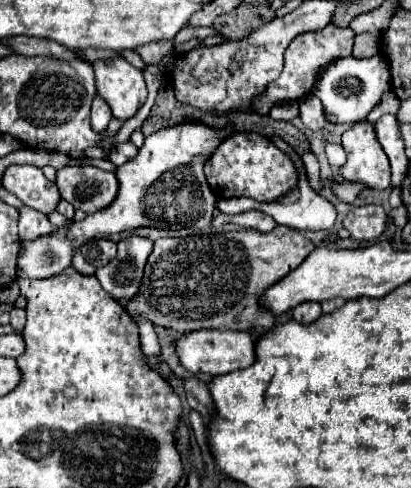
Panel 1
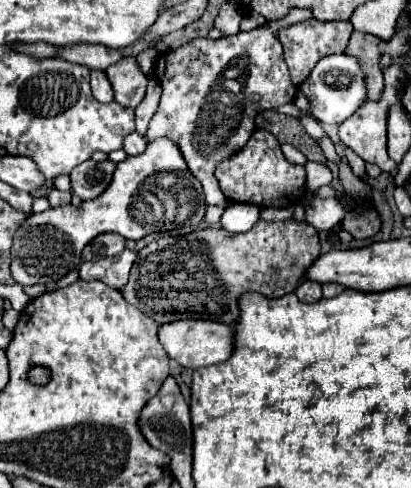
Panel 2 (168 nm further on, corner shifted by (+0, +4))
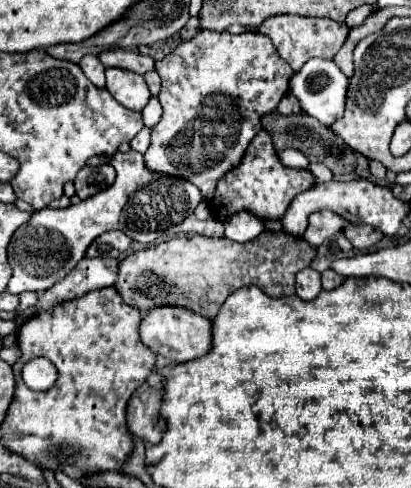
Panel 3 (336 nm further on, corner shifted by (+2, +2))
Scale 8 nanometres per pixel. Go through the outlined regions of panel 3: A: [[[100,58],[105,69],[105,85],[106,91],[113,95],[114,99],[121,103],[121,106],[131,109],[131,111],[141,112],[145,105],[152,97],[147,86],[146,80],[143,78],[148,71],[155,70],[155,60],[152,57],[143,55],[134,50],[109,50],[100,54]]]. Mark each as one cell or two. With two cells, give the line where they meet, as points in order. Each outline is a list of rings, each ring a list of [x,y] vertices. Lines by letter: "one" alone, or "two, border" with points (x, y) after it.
A: two, border (106, 68), (118, 66), (142, 75)

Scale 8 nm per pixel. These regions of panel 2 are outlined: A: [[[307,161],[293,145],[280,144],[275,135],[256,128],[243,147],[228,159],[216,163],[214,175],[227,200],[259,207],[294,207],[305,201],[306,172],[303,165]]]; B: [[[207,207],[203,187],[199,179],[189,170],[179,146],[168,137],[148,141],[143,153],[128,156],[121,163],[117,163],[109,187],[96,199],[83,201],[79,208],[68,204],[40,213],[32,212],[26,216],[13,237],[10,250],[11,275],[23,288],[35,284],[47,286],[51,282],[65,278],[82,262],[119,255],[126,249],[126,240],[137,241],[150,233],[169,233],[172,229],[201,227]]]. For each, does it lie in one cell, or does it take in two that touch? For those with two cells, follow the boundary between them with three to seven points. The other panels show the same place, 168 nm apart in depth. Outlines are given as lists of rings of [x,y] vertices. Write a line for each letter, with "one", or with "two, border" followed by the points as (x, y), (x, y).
A: two, border (281, 144), (282, 154), (291, 162), (302, 165)
B: two, border (125, 240), (116, 232), (97, 234), (82, 249), (80, 257), (82, 261)

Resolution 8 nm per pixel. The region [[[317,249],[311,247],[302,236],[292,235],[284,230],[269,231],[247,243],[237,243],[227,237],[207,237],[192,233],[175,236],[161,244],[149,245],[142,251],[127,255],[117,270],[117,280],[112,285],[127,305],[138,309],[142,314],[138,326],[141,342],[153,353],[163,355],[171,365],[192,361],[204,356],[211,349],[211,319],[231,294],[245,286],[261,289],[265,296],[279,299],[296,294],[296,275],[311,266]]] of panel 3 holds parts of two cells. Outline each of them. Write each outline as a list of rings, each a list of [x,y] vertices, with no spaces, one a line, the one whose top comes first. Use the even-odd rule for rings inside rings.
[[[263,230],[259,237],[247,243],[237,243],[227,237],[207,237],[192,233],[186,236],[175,236],[159,245],[149,245],[147,249],[130,253],[120,262],[117,280],[112,286],[127,305],[138,309],[141,314],[160,305],[177,305],[211,320],[225,304],[227,298],[245,286],[258,287],[265,296],[274,299],[296,294],[297,273],[311,266],[312,259],[317,253],[317,249],[311,247],[305,238],[284,230]]]
[[[160,305],[146,310],[138,326],[141,342],[153,353],[163,355],[171,365],[192,361],[204,356],[211,349],[211,321],[177,305]]]

